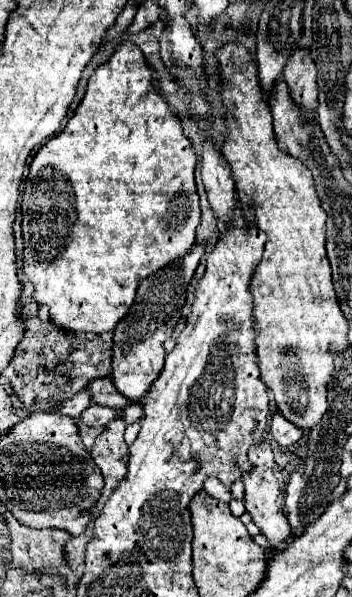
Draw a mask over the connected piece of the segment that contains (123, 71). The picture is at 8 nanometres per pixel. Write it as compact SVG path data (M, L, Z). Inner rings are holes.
M125 41L107 63L95 69L73 117L57 137L37 151L25 179L23 273L35 287L33 301L49 309L49 321L55 327L95 335L113 331L131 309L139 281L187 255L187 249L195 245L195 229L201 219L193 179L195 163L197 155L183 135L181 121L151 85L151 71L141 49ZM43 173L59 175L45 179ZM71 203L75 211L63 211Z

